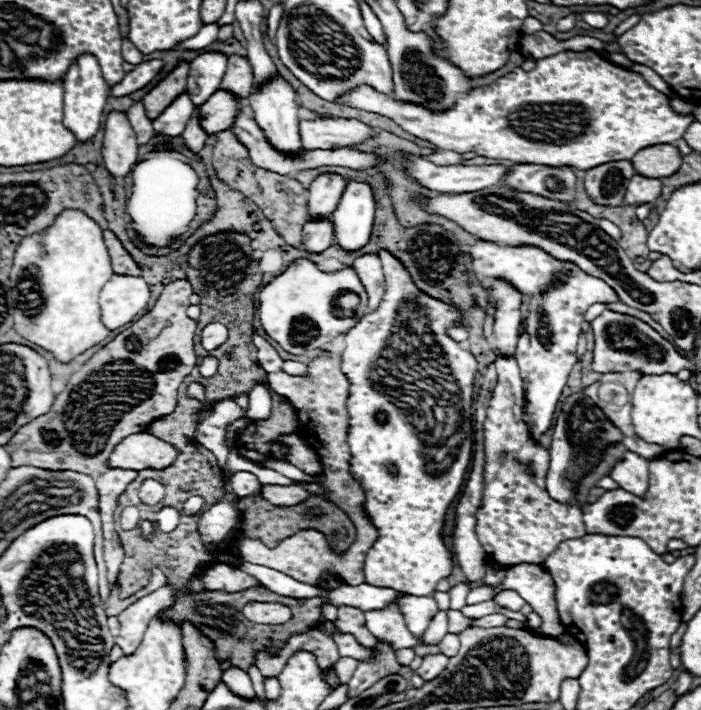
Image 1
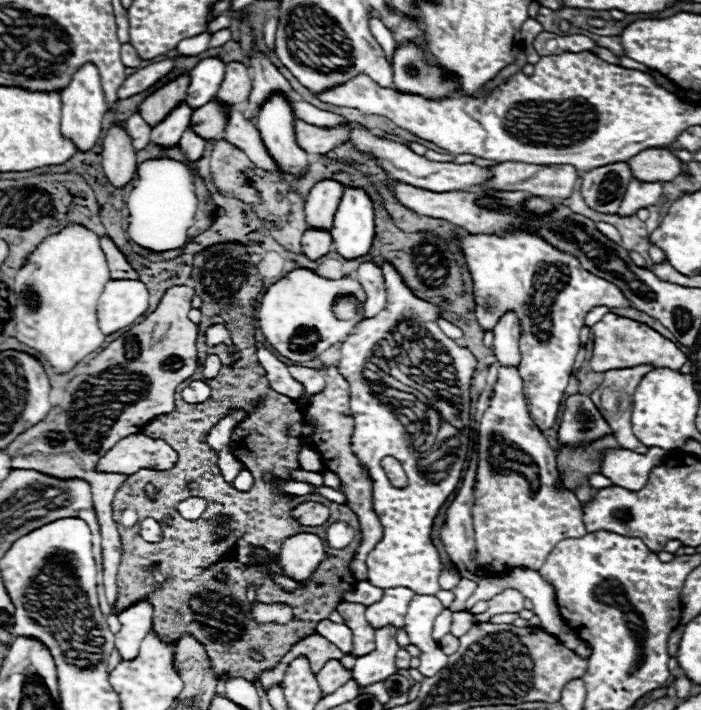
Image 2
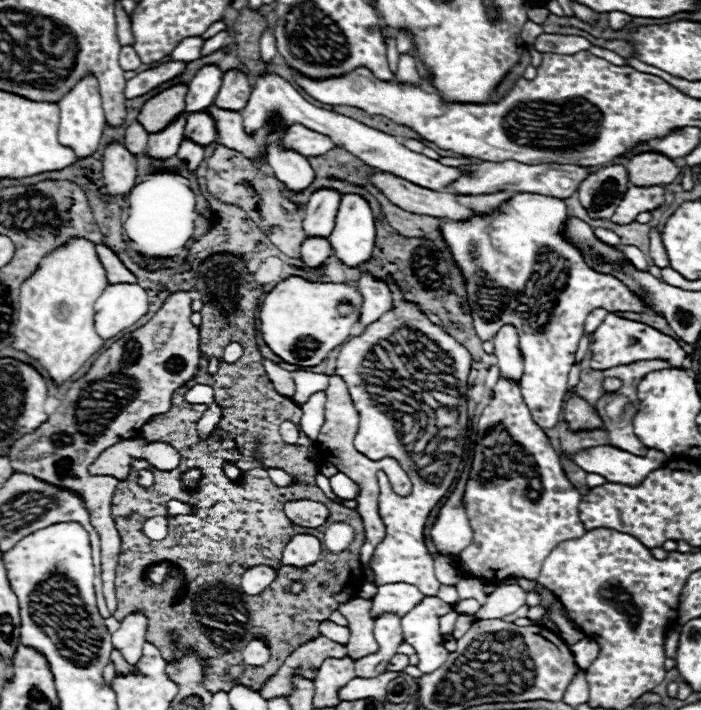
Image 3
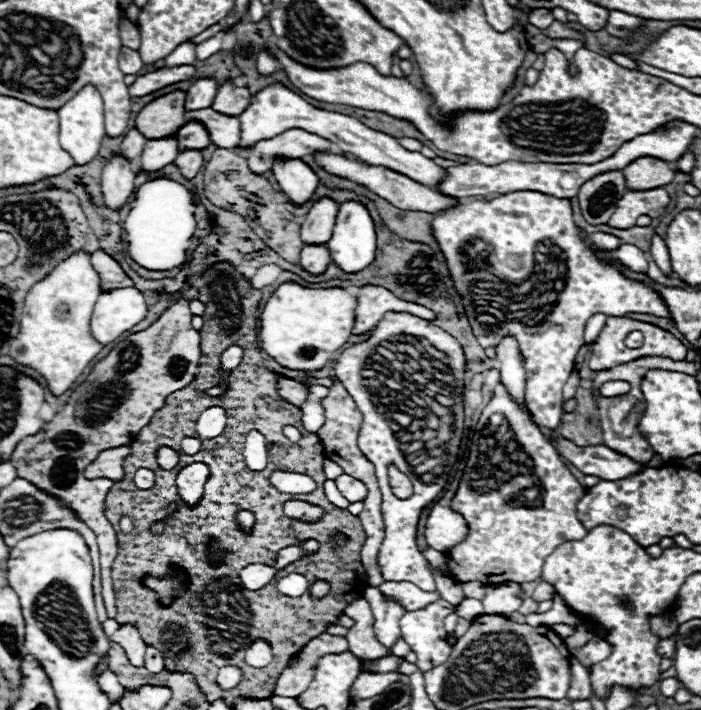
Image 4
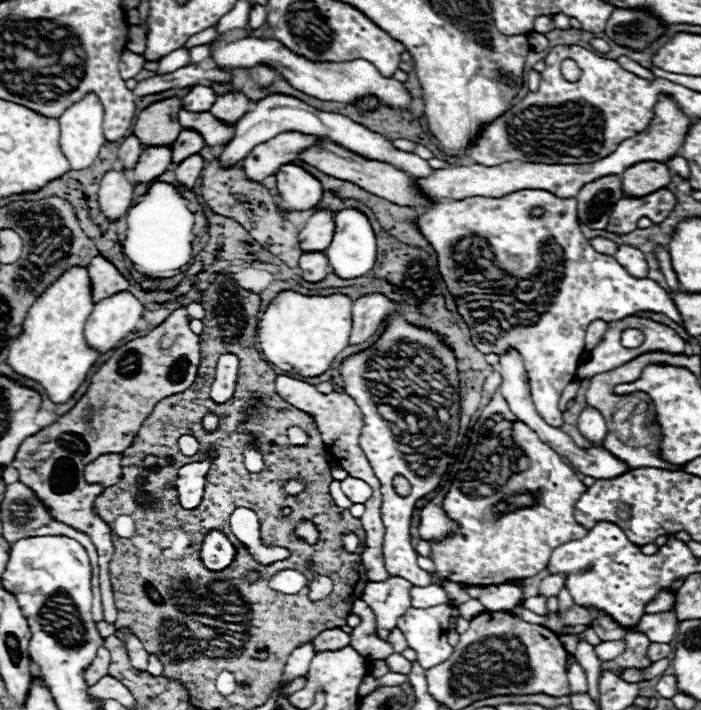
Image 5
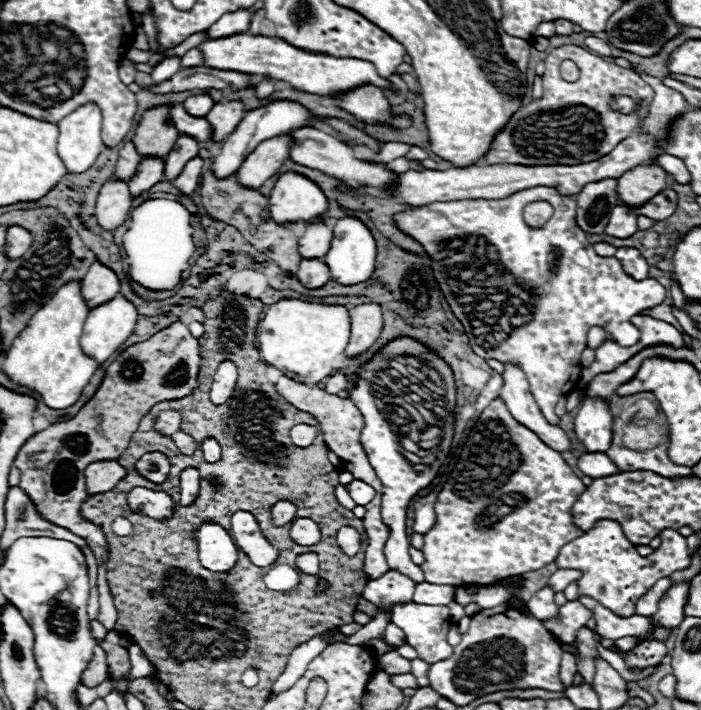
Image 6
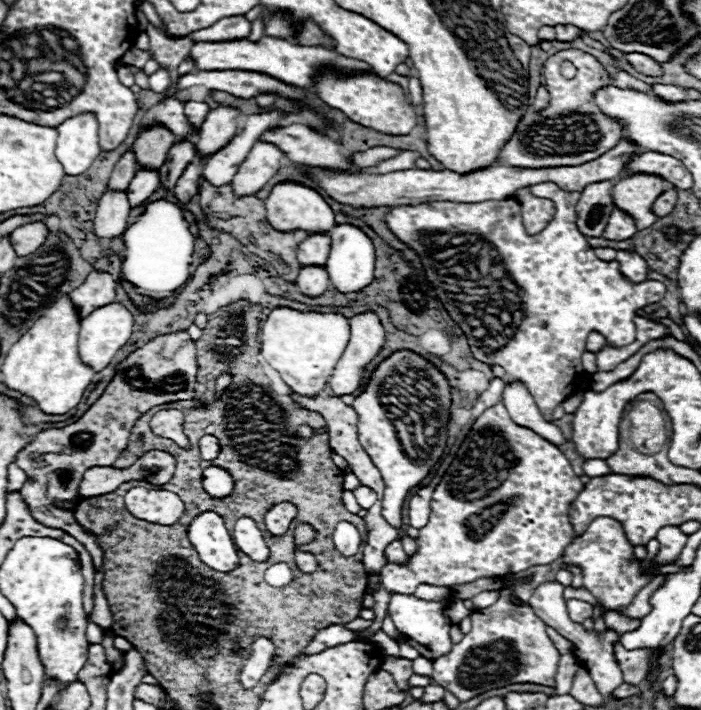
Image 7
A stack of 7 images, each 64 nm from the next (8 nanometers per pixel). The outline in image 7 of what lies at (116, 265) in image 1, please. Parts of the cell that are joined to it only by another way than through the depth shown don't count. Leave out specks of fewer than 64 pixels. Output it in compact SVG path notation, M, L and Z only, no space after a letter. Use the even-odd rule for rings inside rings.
M92 270L82 286L72 292L74 304L80 308L80 316L88 316L92 310L116 300L116 282L108 272Z

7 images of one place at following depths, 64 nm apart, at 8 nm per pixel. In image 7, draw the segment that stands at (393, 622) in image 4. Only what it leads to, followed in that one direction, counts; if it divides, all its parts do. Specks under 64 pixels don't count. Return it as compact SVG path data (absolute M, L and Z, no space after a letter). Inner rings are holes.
M502 402L488 408L472 426L456 452L454 462L442 476L432 496L430 522L416 540L418 552L410 556L410 566L386 564L380 574L380 586L390 594L414 594L418 584L456 586L478 578L500 578L518 574L530 566L544 566L558 560L574 538L570 524L570 504L584 484L574 474L566 456L530 428L512 422Z

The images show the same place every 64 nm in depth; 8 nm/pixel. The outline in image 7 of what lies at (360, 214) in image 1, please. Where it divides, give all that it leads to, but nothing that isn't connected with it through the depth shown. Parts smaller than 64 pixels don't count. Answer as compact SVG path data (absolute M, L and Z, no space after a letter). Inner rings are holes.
M336 224L330 230L332 248L328 254L326 270L330 276L330 282L340 292L358 292L366 288L374 280L374 244L372 240L356 226L352 224Z

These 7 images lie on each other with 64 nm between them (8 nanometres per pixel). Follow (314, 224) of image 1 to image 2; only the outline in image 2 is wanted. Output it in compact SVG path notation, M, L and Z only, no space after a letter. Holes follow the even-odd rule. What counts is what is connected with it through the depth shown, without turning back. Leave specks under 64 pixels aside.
M308 228L304 232L302 254L308 256L310 260L316 260L316 258L328 254L332 248L334 248L334 244L332 244L330 230L312 230L312 228Z

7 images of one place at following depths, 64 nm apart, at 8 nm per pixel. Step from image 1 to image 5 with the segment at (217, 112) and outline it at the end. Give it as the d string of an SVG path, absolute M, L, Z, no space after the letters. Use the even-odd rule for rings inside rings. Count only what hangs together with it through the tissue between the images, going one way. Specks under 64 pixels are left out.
M182 130L172 146L172 162L178 164L188 156L198 154L204 146L206 146L206 142L200 134L196 134L196 130Z

